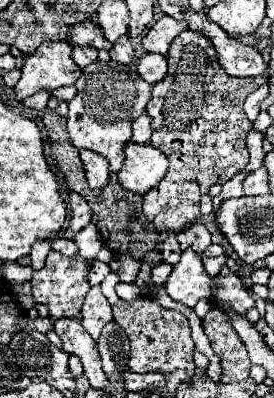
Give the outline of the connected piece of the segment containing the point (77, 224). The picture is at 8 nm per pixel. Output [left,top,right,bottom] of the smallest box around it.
[64,193,92,239]

